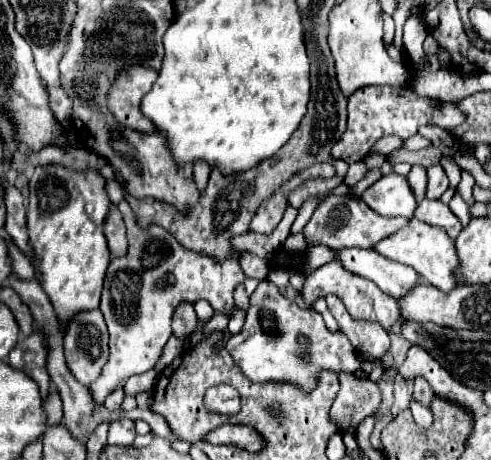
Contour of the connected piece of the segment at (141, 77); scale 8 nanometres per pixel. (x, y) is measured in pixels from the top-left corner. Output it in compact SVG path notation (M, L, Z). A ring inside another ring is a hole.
M142 64L122 68L116 72L116 80L108 92L108 108L116 120L138 132L156 132L150 120L144 120L140 112L140 100L152 88L158 72L154 68L144 68Z

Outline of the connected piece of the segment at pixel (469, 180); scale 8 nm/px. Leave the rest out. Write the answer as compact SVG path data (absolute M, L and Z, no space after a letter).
M462 170L462 182L460 182L460 196L464 198L464 202L468 204L468 206L474 206L474 196L472 196L472 186L474 186L474 178L472 178L472 174L470 172L466 172L466 170Z

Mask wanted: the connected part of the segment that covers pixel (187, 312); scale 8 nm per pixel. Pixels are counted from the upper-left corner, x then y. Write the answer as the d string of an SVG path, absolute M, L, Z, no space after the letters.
M188 302L180 304L172 318L174 336L180 336L180 340L188 340L188 336L192 336L192 332L196 332L196 324L198 324L198 316L194 312L194 306Z

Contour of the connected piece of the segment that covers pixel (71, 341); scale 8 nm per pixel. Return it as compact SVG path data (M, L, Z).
M100 310L78 314L64 338L64 358L74 378L90 388L108 362L108 330Z

